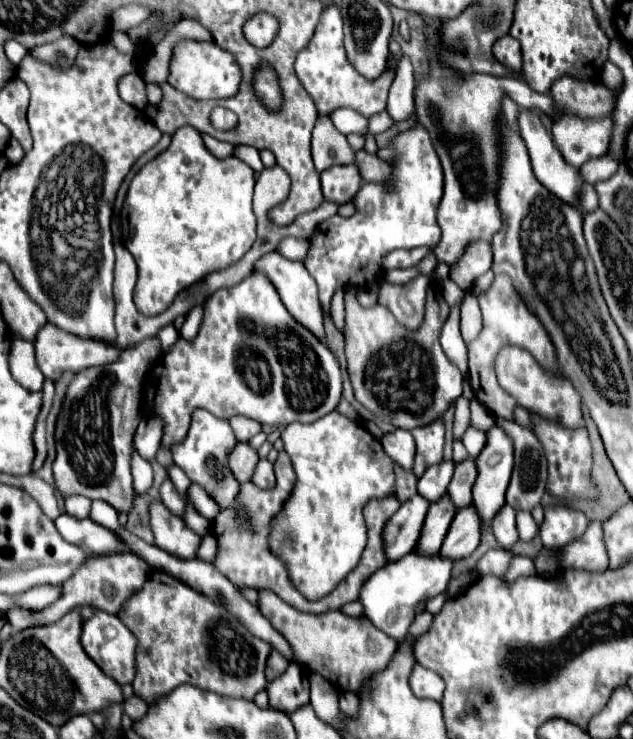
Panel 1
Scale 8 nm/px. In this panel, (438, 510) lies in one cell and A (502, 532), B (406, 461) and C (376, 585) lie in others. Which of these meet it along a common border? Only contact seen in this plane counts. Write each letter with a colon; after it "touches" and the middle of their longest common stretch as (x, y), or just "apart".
A: apart
B: apart
C: touches (425, 553)

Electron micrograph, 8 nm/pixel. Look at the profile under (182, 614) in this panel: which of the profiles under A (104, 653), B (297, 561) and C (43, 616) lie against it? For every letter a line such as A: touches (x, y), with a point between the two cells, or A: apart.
A: touches (136, 646)
B: apart
C: touches (133, 595)

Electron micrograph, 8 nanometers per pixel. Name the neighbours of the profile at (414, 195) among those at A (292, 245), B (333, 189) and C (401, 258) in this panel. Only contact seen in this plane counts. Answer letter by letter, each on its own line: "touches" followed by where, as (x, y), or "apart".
A: touches (307, 249)
B: touches (357, 191)
C: touches (404, 249)

